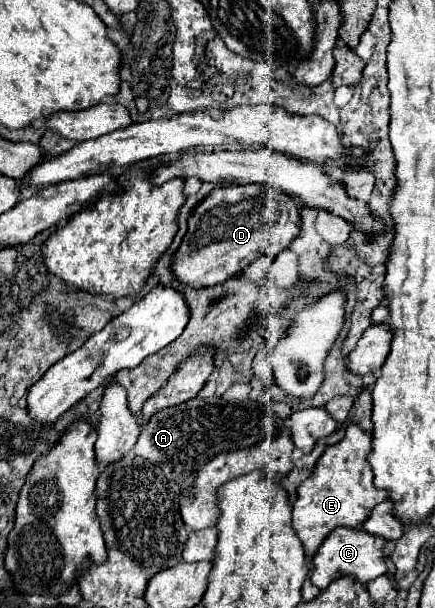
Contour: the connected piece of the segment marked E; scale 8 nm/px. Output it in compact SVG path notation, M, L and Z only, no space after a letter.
M350 423L346 435L336 445L328 445L322 457L316 461L316 467L308 479L298 485L298 499L294 503L294 529L304 543L308 559L312 559L316 547L324 537L336 527L360 529L364 519L372 513L372 507L386 501L386 495L378 491L372 483L372 467L368 465L368 453L372 449L372 433L360 429L356 423Z

